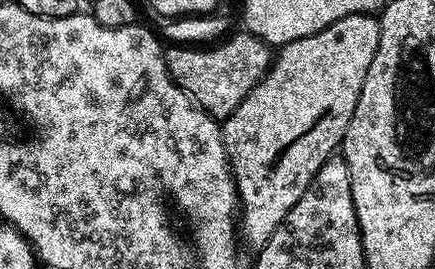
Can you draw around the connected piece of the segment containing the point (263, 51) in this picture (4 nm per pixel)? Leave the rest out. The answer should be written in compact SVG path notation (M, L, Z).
M239 30L235 36L229 36L213 46L170 46L165 49L170 77L193 96L195 104L215 118L230 116L232 110L236 110L236 106L240 106L240 102L244 102L248 93L262 81L272 63L271 45L251 32Z

